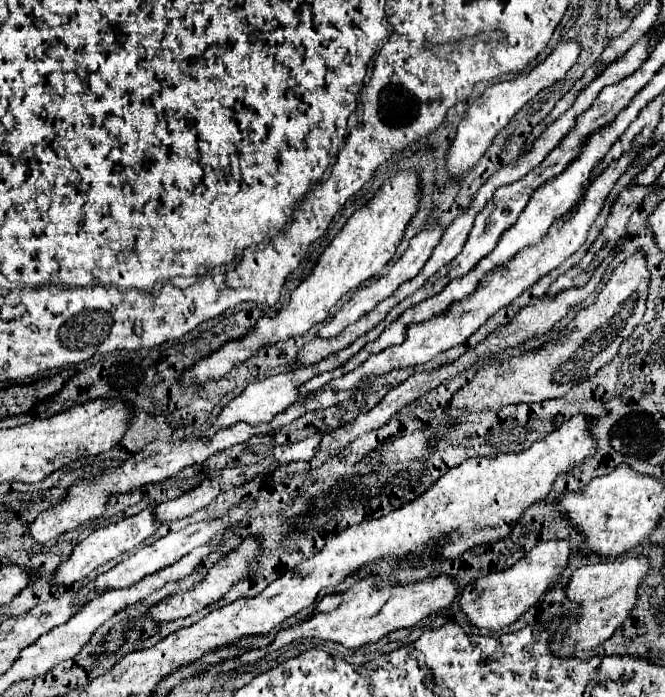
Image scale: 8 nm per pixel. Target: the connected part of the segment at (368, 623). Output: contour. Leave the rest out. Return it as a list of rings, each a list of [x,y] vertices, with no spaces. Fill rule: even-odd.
[[[448,575],[440,577],[428,577],[420,583],[412,585],[396,585],[396,587],[384,587],[376,589],[376,579],[366,577],[358,581],[350,591],[340,595],[326,595],[310,615],[310,619],[300,621],[300,615],[294,615],[292,619],[284,621],[280,627],[272,649],[280,649],[300,637],[318,637],[318,639],[330,639],[336,643],[342,643],[348,649],[360,649],[368,643],[376,643],[390,631],[408,629],[422,621],[424,617],[448,607],[456,597],[456,583]]]

